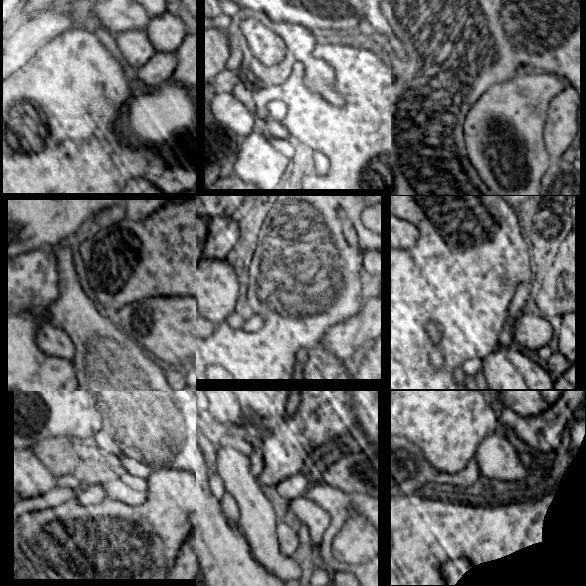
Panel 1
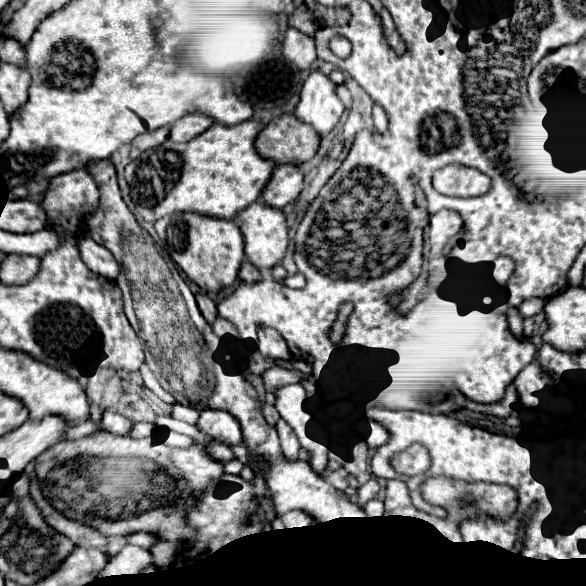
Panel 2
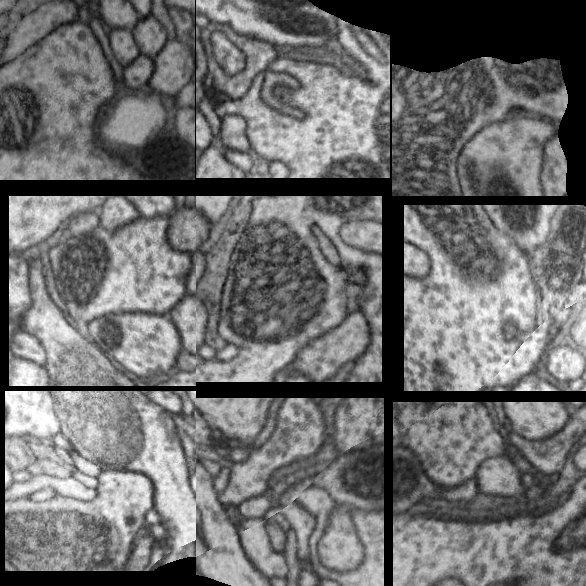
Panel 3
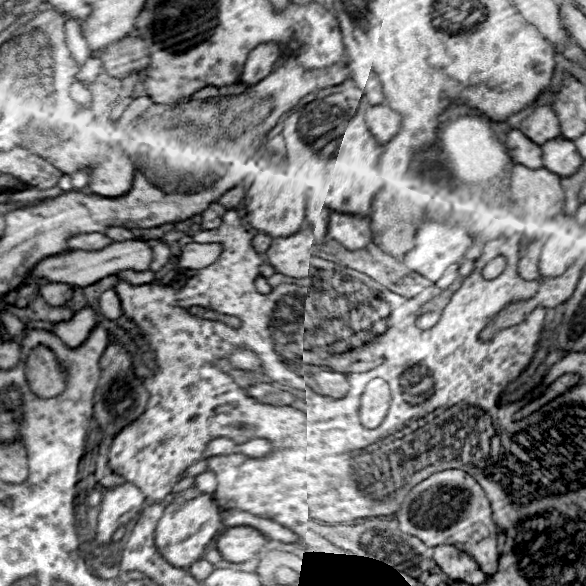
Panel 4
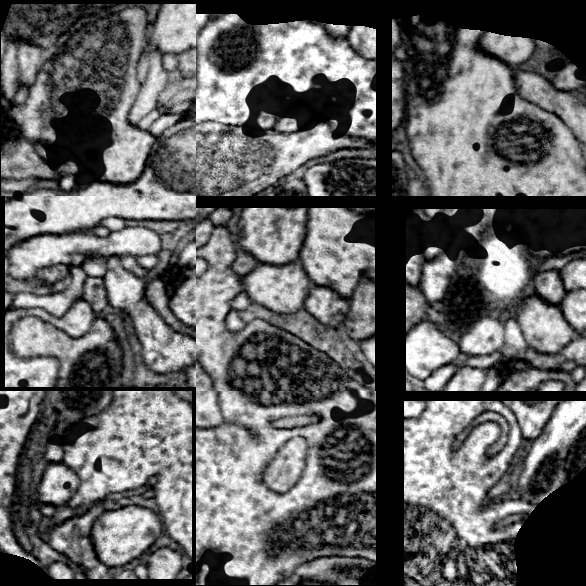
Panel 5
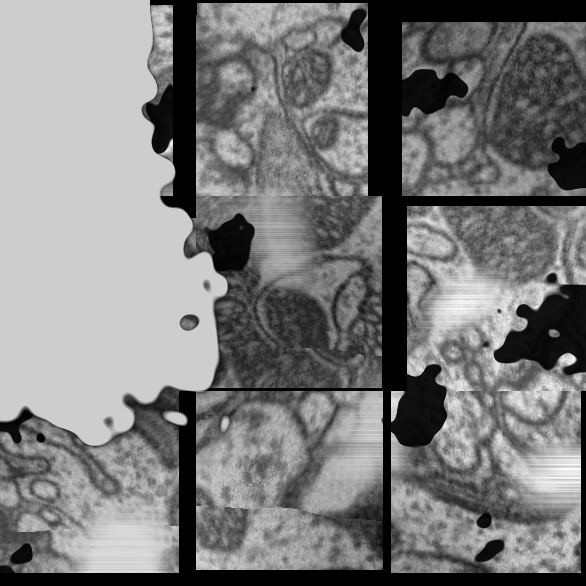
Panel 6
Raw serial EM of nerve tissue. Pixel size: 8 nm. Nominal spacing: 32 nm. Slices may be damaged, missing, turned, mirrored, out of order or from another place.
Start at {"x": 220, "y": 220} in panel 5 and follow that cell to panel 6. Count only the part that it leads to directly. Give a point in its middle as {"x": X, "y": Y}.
{"x": 346, "y": 191}

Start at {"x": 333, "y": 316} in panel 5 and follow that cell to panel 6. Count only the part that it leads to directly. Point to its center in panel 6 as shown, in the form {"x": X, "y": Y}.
{"x": 468, "y": 73}

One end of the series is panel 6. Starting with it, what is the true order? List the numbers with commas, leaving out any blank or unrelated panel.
6, 2, 4, 1, 3, 5

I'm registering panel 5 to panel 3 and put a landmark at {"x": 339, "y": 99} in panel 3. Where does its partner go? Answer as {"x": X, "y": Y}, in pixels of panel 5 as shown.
{"x": 462, "y": 482}

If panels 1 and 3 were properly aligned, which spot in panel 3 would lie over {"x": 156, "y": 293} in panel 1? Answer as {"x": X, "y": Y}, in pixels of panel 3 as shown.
{"x": 125, "y": 308}

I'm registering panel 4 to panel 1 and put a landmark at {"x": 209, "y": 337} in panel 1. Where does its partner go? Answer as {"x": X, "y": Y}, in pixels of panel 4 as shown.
{"x": 252, "y": 248}

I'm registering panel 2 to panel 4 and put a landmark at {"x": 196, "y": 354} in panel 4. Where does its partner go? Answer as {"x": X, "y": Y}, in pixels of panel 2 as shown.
{"x": 390, "y": 335}

